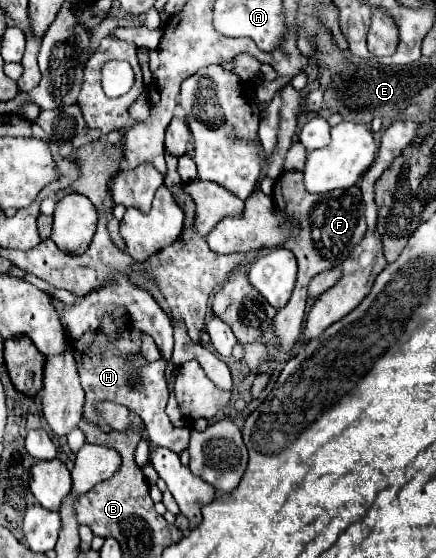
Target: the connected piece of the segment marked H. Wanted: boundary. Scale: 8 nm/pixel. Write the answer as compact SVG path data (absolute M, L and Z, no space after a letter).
M131 328L131 332L127 330L115 342L107 342L107 338L99 332L87 332L87 334L83 334L83 338L79 342L69 340L67 350L73 354L75 352L83 354L83 366L79 366L81 386L87 394L87 402L83 408L83 420L99 426L99 414L95 414L95 402L115 402L115 404L127 406L129 410L139 414L141 420L145 422L145 432L153 446L159 446L159 448L165 446L165 448L181 454L183 450L187 450L191 430L187 426L175 428L165 414L165 404L169 400L169 388L167 388L167 380L165 380L165 362L163 364L147 364L141 372L135 372L125 362L125 356L139 354L139 348L141 348L139 336L141 336L141 332Z

